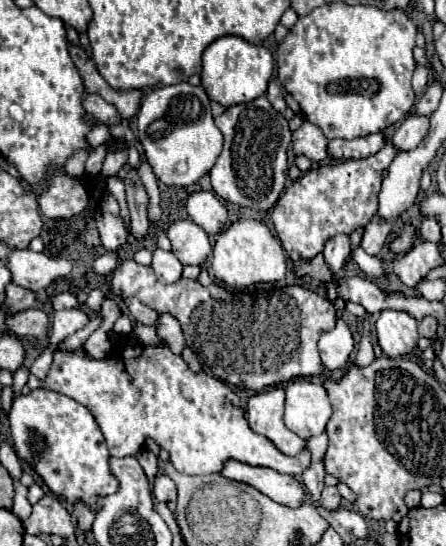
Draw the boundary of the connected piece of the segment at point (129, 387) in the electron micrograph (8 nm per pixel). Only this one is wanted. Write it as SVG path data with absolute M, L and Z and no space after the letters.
M127 344L123 350L129 350L127 354L133 356L121 352L119 356L93 358L87 352L79 354L79 352L57 350L49 374L43 380L39 380L37 376L29 376L27 386L31 390L35 388L53 390L87 406L105 436L111 456L137 456L141 450L145 450L145 440L151 438L171 454L175 468L185 474L219 472L225 466L225 460L239 460L249 466L269 466L281 474L291 474L291 476L301 476L303 470L309 466L307 450L303 450L295 458L279 452L271 440L251 430L245 418L245 408L241 406L241 398L235 394L235 390L229 384L225 384L223 380L211 374L193 372L179 354L173 354L169 350L167 344L147 344L147 346Z

